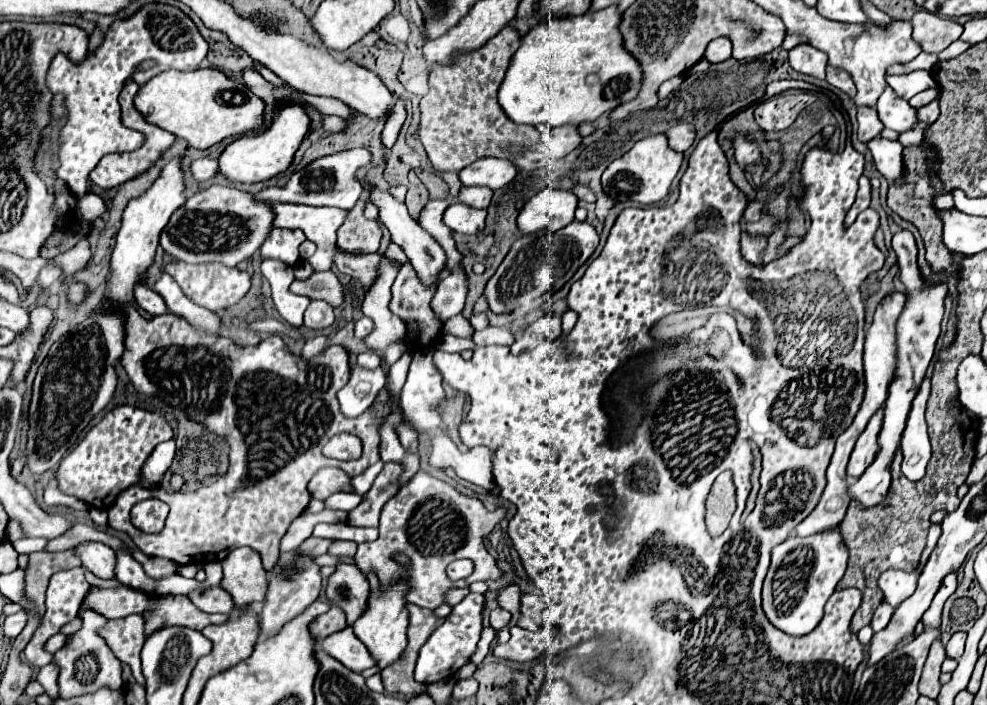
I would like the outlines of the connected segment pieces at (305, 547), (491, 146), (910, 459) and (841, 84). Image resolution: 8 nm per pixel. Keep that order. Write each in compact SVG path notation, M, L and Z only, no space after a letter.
M311 536L311 538L307 538L297 550L301 552L301 554L305 554L305 556L317 556L317 554L325 554L327 552L327 548L329 548L329 540L321 540L321 538L315 538L315 536Z
M507 24L495 38L477 50L455 52L451 64L431 68L429 92L421 98L421 142L433 168L439 172L459 172L483 156L505 158L517 168L533 170L537 164L539 132L529 124L515 124L501 110L497 90L511 56L521 46L515 26Z
M929 378L923 380L923 386L919 388L919 394L915 396L915 402L911 406L911 418L907 420L907 428L903 432L903 474L909 480L921 480L925 476L927 462L931 458L931 446L927 436L927 424L925 424L925 406L929 398L931 382Z
M829 66L829 68L827 68L827 82L833 84L833 86L837 86L839 90L847 92L851 98L855 96L855 84L853 84L851 76L849 76L845 70L839 70L839 68Z

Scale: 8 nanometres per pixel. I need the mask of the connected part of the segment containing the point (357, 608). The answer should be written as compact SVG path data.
M339 562L327 584L327 598L347 614L347 624L353 626L369 604L369 582L355 564Z

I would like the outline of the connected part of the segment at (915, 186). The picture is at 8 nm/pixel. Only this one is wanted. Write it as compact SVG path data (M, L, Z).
M905 148L903 152L903 160L905 160L905 180L901 184L897 182L889 182L889 194L887 194L887 204L893 212L897 212L903 220L913 222L919 228L919 234L925 242L925 258L931 264L933 270L947 270L947 272L955 272L959 270L959 266L951 260L951 252L947 250L947 246L943 246L941 240L941 222L935 214L935 206L933 206L933 194L931 194L931 186L929 186L929 178L927 178L927 164L925 164L925 154L921 148Z

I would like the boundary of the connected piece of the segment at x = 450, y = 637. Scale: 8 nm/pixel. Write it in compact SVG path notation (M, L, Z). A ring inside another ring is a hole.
M471 592L457 606L453 606L451 614L429 636L429 640L423 644L423 648L419 652L419 660L417 660L417 668L415 668L415 680L417 682L433 684L433 682L439 682L439 680L447 680L463 664L467 664L471 660L471 656L477 652L479 634L481 634L481 628L483 628L483 618L481 618L483 602L485 602L483 594L473 594Z

